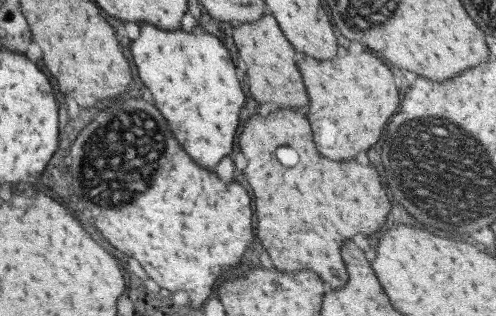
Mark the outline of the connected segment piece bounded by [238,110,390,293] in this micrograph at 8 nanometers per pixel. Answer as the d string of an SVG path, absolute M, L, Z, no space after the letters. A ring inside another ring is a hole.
M276 110L268 118L252 116L238 138L238 146L248 160L244 172L254 196L258 238L268 250L272 264L282 272L316 272L324 278L324 293L331 292L330 286L344 286L348 272L340 256L340 246L356 234L370 236L378 232L384 224L384 212L386 218L390 212L390 200L376 168L360 166L354 160L330 162L320 156L312 142L308 120L296 110ZM278 146L294 148L300 154L300 162L292 168L282 166L276 160Z

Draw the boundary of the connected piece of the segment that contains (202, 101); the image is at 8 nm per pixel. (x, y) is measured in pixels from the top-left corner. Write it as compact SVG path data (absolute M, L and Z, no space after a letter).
M142 24L140 36L129 46L142 84L154 96L156 108L166 118L174 138L200 166L214 170L232 152L246 96L240 88L236 66L224 44L210 34L164 32Z

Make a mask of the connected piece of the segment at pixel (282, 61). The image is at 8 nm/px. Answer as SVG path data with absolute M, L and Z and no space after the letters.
M266 14L258 22L248 22L238 26L234 30L234 40L236 40L238 54L246 64L248 90L260 104L274 102L280 108L308 106L306 88L296 68L296 49L284 38L282 30L276 24L276 18Z

